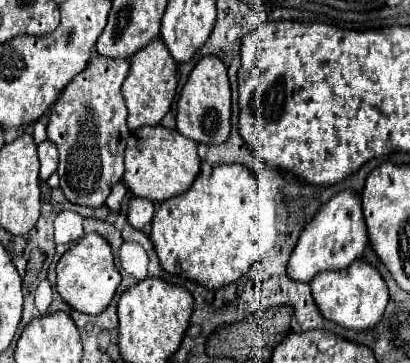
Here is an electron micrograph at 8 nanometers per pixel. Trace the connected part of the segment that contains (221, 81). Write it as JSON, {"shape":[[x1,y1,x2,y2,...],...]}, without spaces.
{"shape":[[204,56,188,76,180,98,178,98,178,114,176,114,176,128,186,138,194,140,196,144,224,144,230,136,230,84,226,66,216,56]]}

